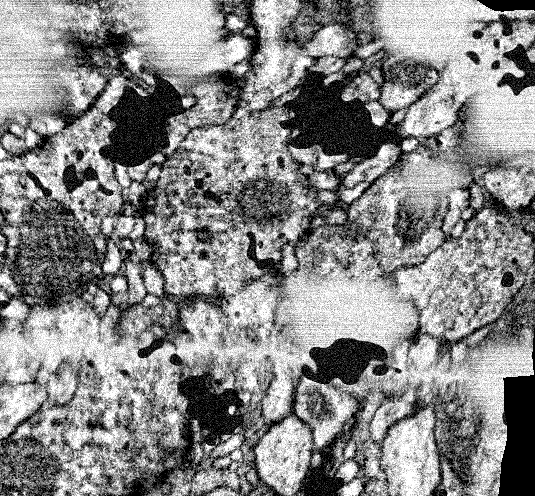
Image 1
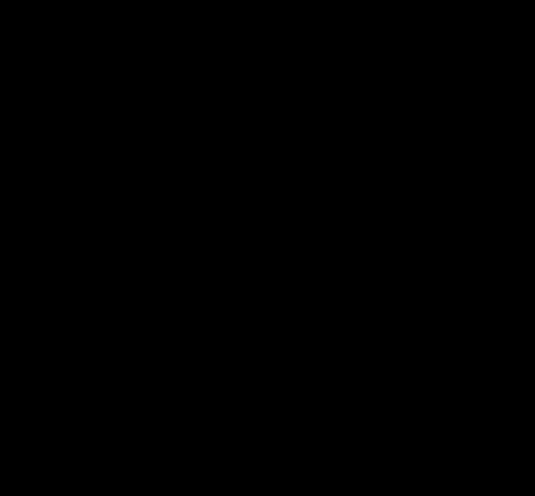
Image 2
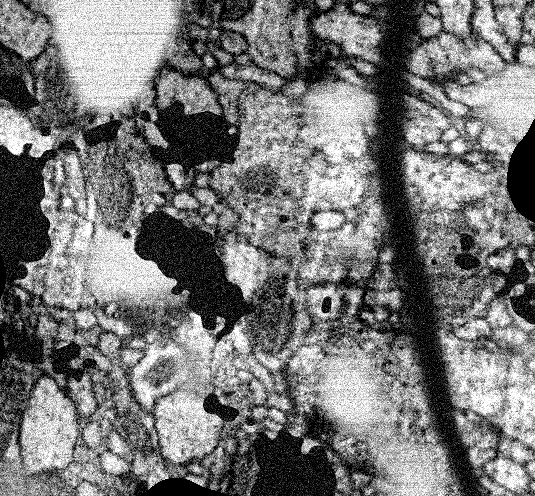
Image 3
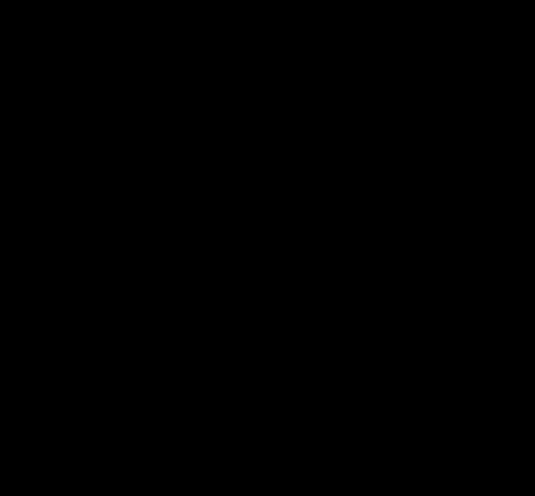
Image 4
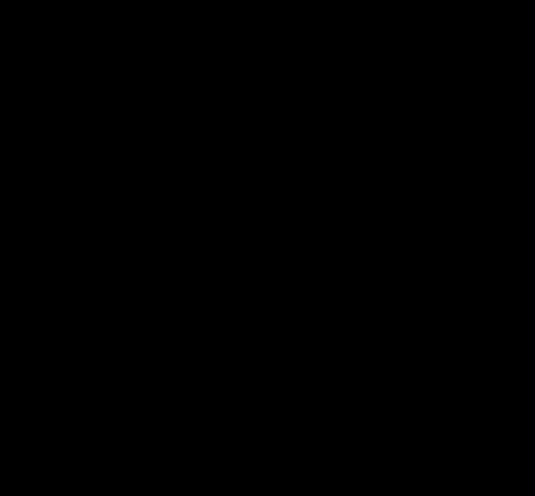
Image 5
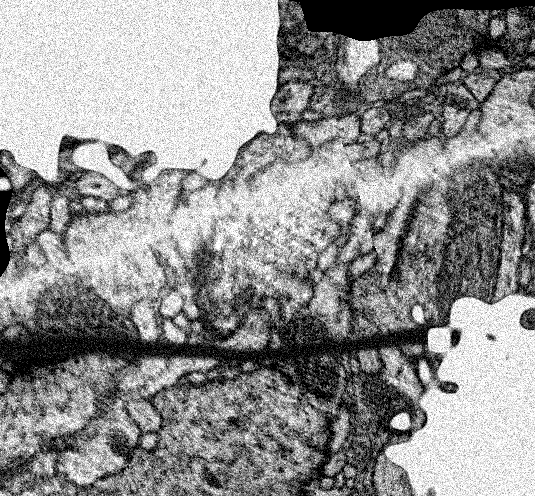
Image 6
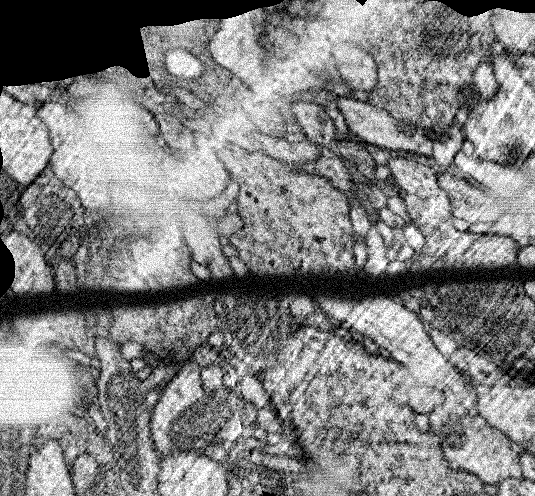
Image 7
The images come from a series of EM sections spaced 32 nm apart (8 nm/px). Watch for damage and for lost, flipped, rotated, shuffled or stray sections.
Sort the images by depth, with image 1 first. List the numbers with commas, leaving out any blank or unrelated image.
1, 3, 6, 7

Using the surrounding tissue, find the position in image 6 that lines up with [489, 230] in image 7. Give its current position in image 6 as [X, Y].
[93, 211]

